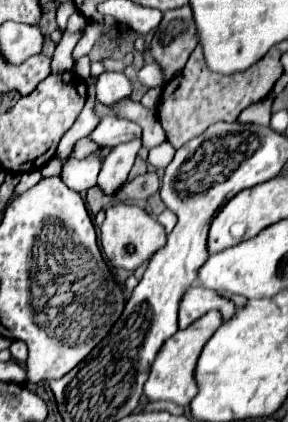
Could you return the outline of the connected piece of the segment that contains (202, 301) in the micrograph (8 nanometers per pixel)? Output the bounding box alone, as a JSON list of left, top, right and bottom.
[178,286,234,330]

